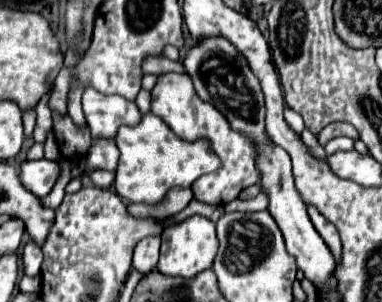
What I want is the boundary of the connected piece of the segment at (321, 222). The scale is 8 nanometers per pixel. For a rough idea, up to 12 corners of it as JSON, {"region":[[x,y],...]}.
{"region":[[308,206],[314,228],[332,250],[340,258],[340,236],[336,226],[328,222],[318,210]]}

